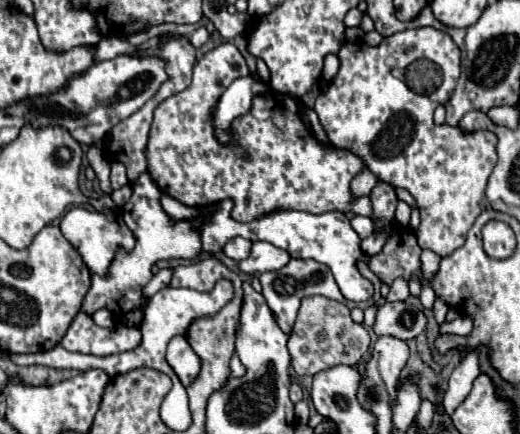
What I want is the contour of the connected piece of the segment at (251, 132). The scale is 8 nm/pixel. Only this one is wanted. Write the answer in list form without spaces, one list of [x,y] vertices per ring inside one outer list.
[[[205,54],[195,66],[193,66],[193,80],[189,84],[189,88],[185,88],[183,92],[179,92],[177,96],[171,96],[169,100],[161,102],[159,108],[155,110],[155,118],[153,118],[153,124],[151,124],[151,132],[149,132],[149,140],[147,140],[147,148],[145,148],[145,156],[147,156],[147,172],[155,178],[155,182],[159,184],[159,188],[163,192],[167,192],[169,196],[173,196],[175,200],[179,200],[181,204],[185,206],[209,206],[209,204],[215,204],[215,202],[221,202],[225,198],[231,198],[233,200],[233,210],[231,210],[231,216],[237,218],[239,222],[251,222],[263,214],[269,214],[271,210],[305,210],[305,212],[311,212],[311,214],[323,214],[323,212],[331,212],[331,210],[339,210],[339,212],[355,212],[355,214],[363,214],[363,216],[371,216],[371,200],[367,196],[363,198],[353,198],[351,196],[351,190],[349,190],[349,182],[361,172],[365,170],[365,164],[359,156],[355,156],[353,152],[345,150],[345,148],[333,148],[329,144],[321,144],[311,132],[309,128],[305,126],[303,118],[301,118],[301,100],[293,98],[293,96],[285,96],[285,94],[279,94],[279,92],[271,92],[267,90],[265,94],[259,94],[253,98],[253,106],[251,110],[245,114],[245,116],[239,116],[235,118],[235,124],[231,128],[233,132],[233,138],[235,138],[235,144],[221,144],[217,138],[215,138],[215,132],[213,132],[213,110],[217,106],[217,100],[219,96],[225,92],[225,88],[241,78],[241,76],[247,76],[247,62],[241,54]]]

